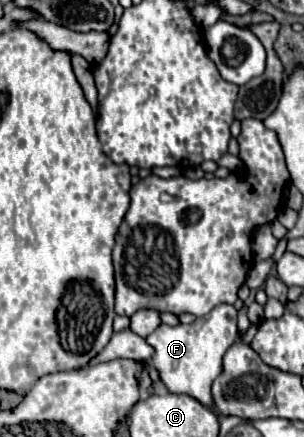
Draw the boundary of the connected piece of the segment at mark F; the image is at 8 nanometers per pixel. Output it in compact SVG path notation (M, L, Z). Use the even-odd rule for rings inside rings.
M222 303L214 307L214 311L210 311L208 315L198 317L190 325L178 323L176 327L170 327L162 323L154 333L146 337L146 343L154 349L152 365L158 371L160 381L168 387L168 391L190 395L202 405L210 407L210 385L222 373L222 355L236 341L236 337L236 307Z

